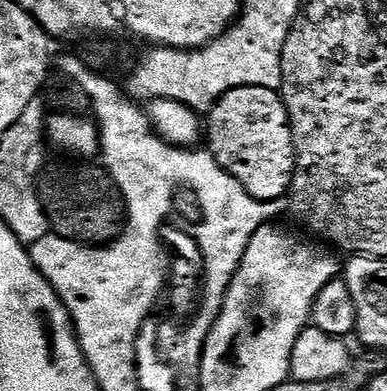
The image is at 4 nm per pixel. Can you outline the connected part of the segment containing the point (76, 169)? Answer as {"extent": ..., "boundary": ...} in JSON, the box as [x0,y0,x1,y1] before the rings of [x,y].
{"extent":[35,161,126,245],"boundary":[[[64,161],[68,163],[52,163],[40,171],[35,180],[35,192],[40,199],[41,207],[48,218],[48,226],[51,234],[61,235],[63,239],[69,239],[75,243],[89,245],[107,245],[120,234],[126,222],[124,197],[116,187],[115,181],[103,166],[92,161]]]}

